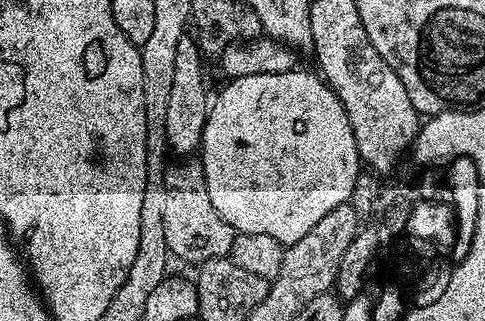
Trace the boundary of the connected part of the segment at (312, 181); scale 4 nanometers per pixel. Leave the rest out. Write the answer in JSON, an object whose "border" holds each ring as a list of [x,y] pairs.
{"border":[[[302,67],[287,73],[232,77],[226,83],[210,102],[203,131],[201,164],[209,200],[236,233],[273,235],[285,247],[297,243],[333,207],[351,200],[361,162],[349,115],[322,76],[315,71],[306,73]]]}

